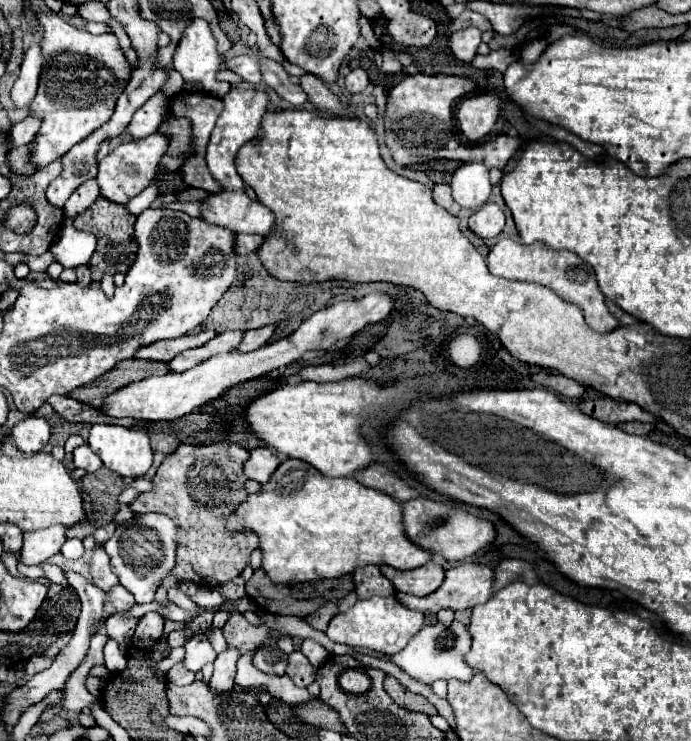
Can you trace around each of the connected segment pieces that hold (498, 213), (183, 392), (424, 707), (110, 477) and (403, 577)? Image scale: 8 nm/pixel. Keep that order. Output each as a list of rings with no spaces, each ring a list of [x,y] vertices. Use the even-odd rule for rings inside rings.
[[[484,203],[470,215],[470,229],[482,237],[496,237],[504,229],[504,213],[496,203]]]
[[[370,293],[364,299],[358,301],[340,301],[332,307],[326,307],[312,317],[308,317],[292,335],[264,345],[256,351],[250,353],[240,353],[240,351],[230,351],[230,353],[220,353],[214,355],[212,359],[202,361],[194,369],[188,369],[184,373],[168,373],[162,377],[146,377],[144,381],[136,381],[132,385],[126,385],[124,389],[112,393],[112,397],[104,399],[104,413],[110,417],[130,417],[136,421],[172,421],[180,419],[182,415],[192,413],[194,409],[202,407],[204,403],[216,399],[220,393],[226,389],[260,377],[272,369],[286,367],[294,361],[298,361],[306,351],[326,351],[330,349],[336,341],[352,337],[360,329],[364,329],[368,323],[378,323],[388,317],[392,311],[392,299],[386,297],[384,293]]]
[[[386,677],[384,679],[384,689],[386,693],[392,697],[392,701],[396,701],[396,705],[408,709],[408,711],[420,711],[424,715],[434,715],[434,707],[422,697],[422,695],[416,695],[416,693],[410,693],[406,691],[394,677]]]
[[[106,467],[98,469],[96,473],[86,473],[78,483],[86,509],[86,519],[68,527],[66,539],[84,541],[90,533],[94,533],[94,529],[110,523],[120,507],[118,495],[124,485],[124,479]]]
[[[428,561],[426,565],[412,571],[398,571],[388,565],[382,565],[380,571],[392,581],[396,591],[416,597],[424,597],[436,591],[444,581],[444,569],[436,561]]]

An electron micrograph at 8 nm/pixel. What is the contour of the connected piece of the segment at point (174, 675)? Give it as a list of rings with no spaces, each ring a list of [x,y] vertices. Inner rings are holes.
[[[178,663],[178,665],[174,665],[174,667],[170,669],[168,681],[170,681],[170,683],[176,683],[176,685],[188,685],[188,683],[194,681],[194,673],[188,671],[188,669],[184,667],[184,663]]]

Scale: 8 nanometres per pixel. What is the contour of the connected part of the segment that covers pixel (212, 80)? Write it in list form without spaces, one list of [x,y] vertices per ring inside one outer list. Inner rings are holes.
[[[204,19],[190,21],[188,29],[184,31],[184,37],[180,39],[176,53],[174,53],[174,69],[184,77],[184,81],[198,81],[204,85],[204,89],[214,97],[224,97],[228,93],[230,83],[216,81],[216,73],[220,71],[220,55],[216,51],[216,39],[212,37],[212,31]]]

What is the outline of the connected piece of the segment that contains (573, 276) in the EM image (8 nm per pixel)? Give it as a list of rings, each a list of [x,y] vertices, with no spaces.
[[[500,239],[488,253],[486,257],[488,269],[494,275],[500,275],[504,279],[516,279],[516,281],[532,281],[540,283],[544,287],[550,287],[556,291],[562,299],[574,301],[576,305],[582,305],[582,311],[586,315],[586,323],[590,327],[596,327],[600,333],[614,331],[618,327],[618,321],[612,317],[604,303],[604,295],[598,289],[594,269],[582,261],[576,253],[572,251],[556,251],[544,243],[532,243],[532,245],[522,245],[512,239]]]

